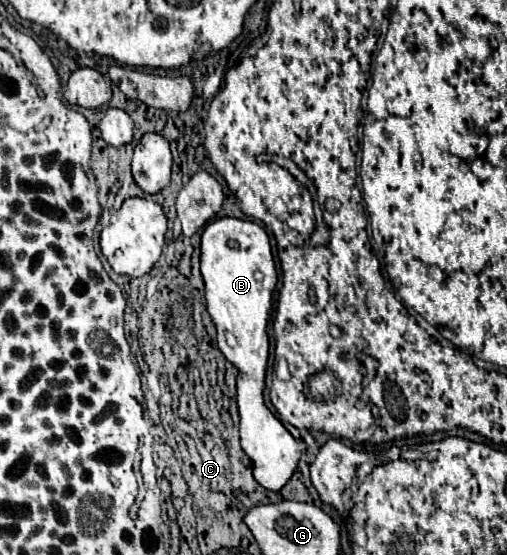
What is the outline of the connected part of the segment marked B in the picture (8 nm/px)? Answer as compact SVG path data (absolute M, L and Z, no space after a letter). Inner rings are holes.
M216 218L212 220L202 232L202 246L200 246L200 272L206 284L206 308L212 316L216 330L218 330L218 348L238 368L236 388L238 388L238 412L240 412L240 442L242 450L250 456L254 464L254 478L266 490L280 490L296 470L300 460L300 446L294 436L282 426L282 422L266 408L264 404L264 376L268 364L268 334L266 332L269 314L273 307L273 292L276 288L276 268L272 260L272 250L268 234L256 222L240 220L240 218ZM228 240L236 240L238 248L228 248Z

